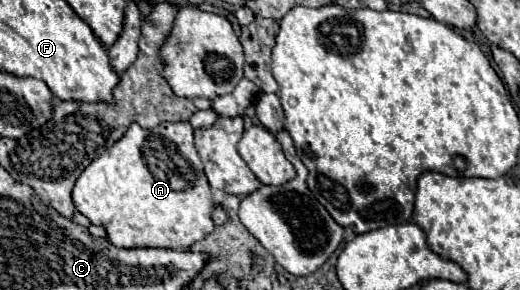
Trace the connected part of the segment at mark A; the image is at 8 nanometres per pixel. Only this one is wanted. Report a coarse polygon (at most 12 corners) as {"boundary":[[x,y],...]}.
{"boundary":[[193,127],[127,133],[73,201],[115,247],[215,229]]}

